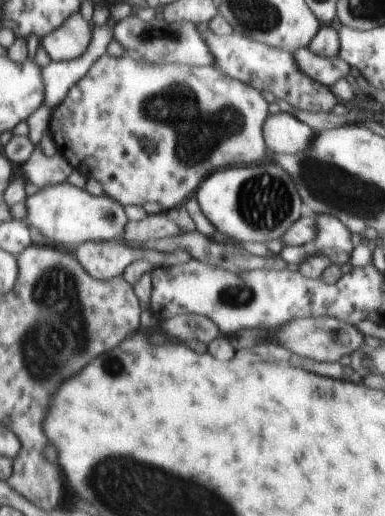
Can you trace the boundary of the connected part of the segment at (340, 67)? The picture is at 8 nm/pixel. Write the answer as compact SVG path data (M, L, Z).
M310 47L299 48L292 53L292 56L295 56L300 72L303 72L304 76L312 77L312 80L319 81L321 85L327 87L353 72L347 61L337 56L332 58L316 56Z

